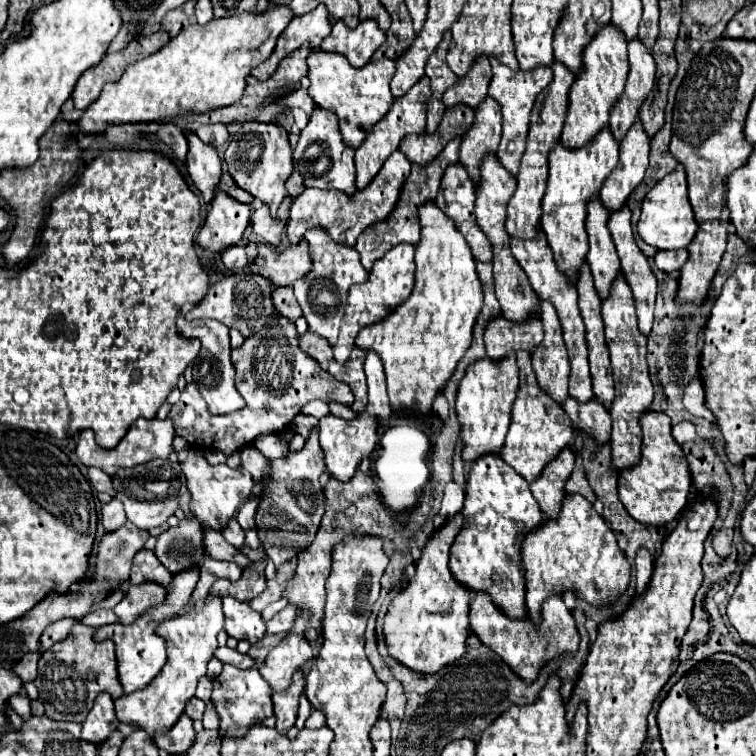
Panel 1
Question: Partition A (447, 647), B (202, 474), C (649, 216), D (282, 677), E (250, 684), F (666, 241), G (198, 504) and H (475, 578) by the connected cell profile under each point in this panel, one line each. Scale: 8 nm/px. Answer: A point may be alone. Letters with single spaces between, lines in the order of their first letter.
A
B G
C F
D
E
H

